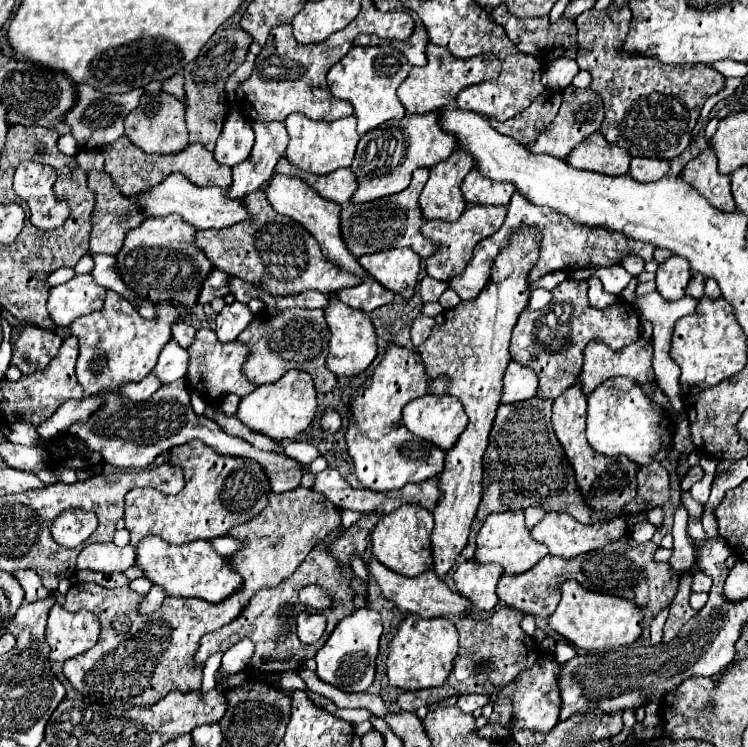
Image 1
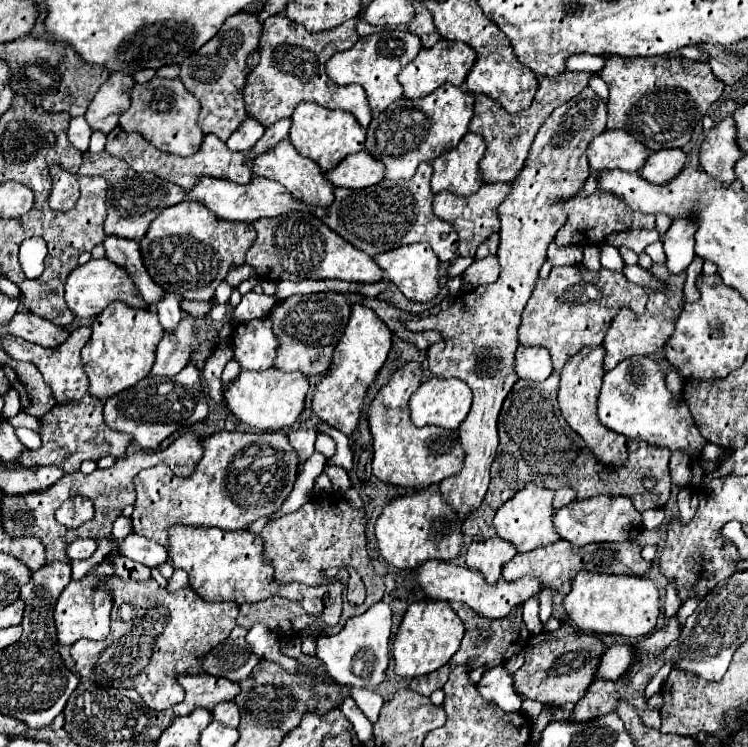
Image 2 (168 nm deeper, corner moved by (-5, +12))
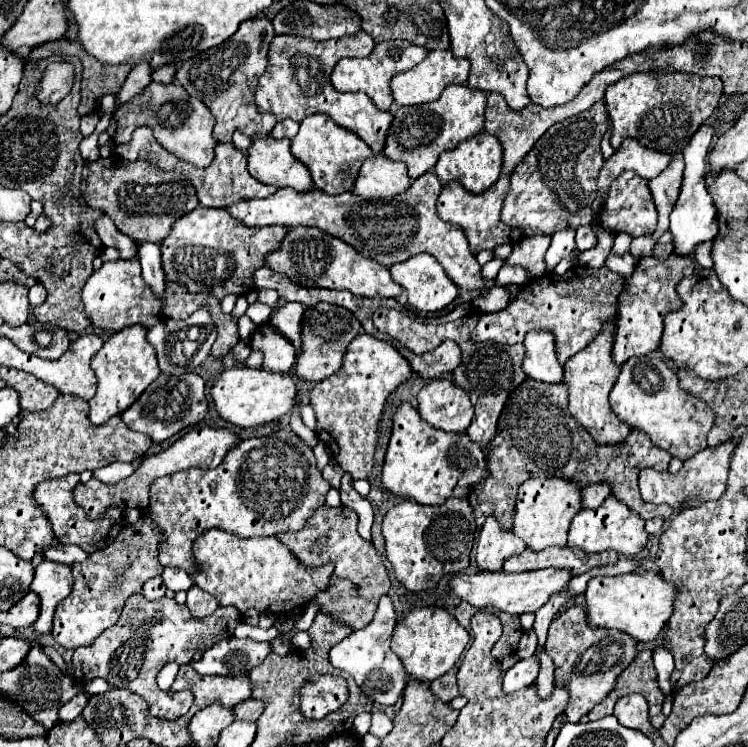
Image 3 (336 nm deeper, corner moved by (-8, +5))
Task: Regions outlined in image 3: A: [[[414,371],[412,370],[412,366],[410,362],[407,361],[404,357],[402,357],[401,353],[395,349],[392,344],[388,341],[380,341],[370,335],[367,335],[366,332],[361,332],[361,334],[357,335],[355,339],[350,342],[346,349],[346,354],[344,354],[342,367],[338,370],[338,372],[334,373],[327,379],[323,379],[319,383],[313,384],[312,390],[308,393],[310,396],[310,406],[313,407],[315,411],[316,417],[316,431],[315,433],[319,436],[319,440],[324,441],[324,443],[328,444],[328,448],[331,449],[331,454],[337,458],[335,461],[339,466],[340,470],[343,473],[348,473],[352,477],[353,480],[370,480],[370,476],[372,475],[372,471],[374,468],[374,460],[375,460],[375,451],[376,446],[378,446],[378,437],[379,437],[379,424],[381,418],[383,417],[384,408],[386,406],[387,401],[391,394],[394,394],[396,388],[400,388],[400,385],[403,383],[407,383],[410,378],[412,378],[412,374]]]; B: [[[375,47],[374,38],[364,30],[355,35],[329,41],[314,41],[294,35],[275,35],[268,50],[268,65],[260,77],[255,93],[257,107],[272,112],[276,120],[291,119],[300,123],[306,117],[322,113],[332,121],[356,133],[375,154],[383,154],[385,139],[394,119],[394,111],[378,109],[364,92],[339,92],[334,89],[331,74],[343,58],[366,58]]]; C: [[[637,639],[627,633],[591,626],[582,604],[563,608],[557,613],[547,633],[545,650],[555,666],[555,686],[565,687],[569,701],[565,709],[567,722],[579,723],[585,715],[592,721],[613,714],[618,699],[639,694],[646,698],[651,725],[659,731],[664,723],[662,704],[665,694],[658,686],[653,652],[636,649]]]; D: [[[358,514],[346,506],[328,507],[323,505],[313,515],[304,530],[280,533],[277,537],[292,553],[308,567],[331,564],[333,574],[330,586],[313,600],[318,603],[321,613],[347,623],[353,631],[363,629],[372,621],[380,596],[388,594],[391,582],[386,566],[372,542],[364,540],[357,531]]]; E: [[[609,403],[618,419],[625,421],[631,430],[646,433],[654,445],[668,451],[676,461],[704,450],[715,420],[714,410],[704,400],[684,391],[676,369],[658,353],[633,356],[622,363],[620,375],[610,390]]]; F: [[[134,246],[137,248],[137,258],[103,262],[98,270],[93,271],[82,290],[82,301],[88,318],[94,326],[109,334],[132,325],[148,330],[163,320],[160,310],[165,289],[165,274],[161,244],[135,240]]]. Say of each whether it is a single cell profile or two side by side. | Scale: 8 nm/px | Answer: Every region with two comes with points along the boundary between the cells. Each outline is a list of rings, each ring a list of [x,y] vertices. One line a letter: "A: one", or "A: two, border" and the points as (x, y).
A: one
B: one
C: two, border (639, 652), (616, 679), (613, 689), (586, 715)
D: one
E: one
F: two, border (137, 257), (140, 264), (141, 277), (160, 300)

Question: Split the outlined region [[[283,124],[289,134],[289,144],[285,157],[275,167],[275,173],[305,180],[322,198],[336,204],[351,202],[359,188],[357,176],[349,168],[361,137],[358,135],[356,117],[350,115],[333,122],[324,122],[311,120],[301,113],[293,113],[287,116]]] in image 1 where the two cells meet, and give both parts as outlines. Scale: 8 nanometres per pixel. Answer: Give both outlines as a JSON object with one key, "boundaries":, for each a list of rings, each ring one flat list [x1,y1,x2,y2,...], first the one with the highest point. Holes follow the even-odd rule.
{"boundaries":[[[293,113,287,116,283,124,289,134,289,144,285,150,285,157,288,163,292,164,292,167,323,176,352,165,361,137,358,135,357,120,353,115,333,122,324,122,311,120,301,113]],[[283,157,279,164,276,165,275,173,305,180,322,198,340,205,351,202,357,188,359,188,357,176,354,175,349,167,340,168,335,172,320,176,292,167,287,158]]]}

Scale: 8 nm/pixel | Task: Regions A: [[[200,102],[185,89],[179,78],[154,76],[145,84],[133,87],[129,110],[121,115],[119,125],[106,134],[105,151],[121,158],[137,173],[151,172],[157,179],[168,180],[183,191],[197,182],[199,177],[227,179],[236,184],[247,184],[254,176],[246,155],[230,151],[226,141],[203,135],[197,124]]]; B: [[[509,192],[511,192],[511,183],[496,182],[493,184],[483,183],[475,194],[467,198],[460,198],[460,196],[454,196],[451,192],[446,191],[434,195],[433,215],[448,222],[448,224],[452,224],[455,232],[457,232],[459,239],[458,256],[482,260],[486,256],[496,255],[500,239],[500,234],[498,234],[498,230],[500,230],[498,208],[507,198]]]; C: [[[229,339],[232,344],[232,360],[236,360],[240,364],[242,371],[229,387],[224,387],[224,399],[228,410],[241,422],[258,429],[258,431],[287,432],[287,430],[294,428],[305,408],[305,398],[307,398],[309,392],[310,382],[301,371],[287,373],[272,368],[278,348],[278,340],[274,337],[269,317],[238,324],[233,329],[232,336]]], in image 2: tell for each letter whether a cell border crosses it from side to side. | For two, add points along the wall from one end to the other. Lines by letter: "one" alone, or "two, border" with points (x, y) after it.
A: two, border (118, 126), (129, 132), (140, 133), (162, 151), (184, 156), (196, 152), (204, 135)
B: two, border (497, 232), (491, 233), (476, 248), (474, 257)
C: two, border (271, 367), (260, 371), (252, 369), (244, 369), (242, 371)

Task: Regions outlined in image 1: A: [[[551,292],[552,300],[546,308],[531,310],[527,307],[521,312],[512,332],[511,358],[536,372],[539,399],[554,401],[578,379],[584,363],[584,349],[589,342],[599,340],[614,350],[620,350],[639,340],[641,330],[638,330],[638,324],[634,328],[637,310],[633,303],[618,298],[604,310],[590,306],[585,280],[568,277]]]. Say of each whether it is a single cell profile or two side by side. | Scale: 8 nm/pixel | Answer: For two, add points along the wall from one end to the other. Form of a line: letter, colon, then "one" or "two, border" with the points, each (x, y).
A: one

